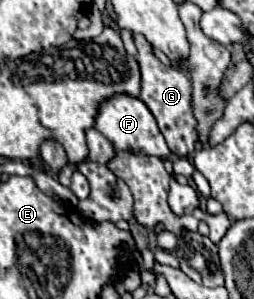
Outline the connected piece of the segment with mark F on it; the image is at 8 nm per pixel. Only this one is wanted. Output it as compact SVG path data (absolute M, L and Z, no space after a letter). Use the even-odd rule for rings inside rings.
M114 95L106 103L102 103L102 107L98 109L98 115L96 115L96 129L106 139L110 139L116 149L130 151L130 153L136 153L136 155L154 155L154 157L160 157L160 159L168 159L172 155L166 141L164 141L164 135L160 133L160 129L156 125L154 115L136 97Z

